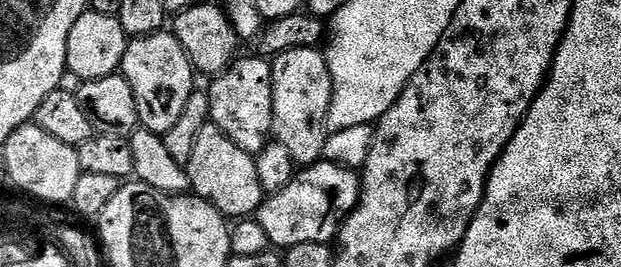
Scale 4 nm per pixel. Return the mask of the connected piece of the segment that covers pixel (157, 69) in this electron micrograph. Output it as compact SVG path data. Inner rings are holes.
M161 29L152 35L141 35L129 42L120 71L126 81L130 81L130 89L134 89L134 101L138 105L139 126L145 131L153 131L155 135L164 135L174 129L178 117L182 117L182 109L186 109L186 101L190 101L194 90L192 75L194 68L186 49L176 39L175 34Z

